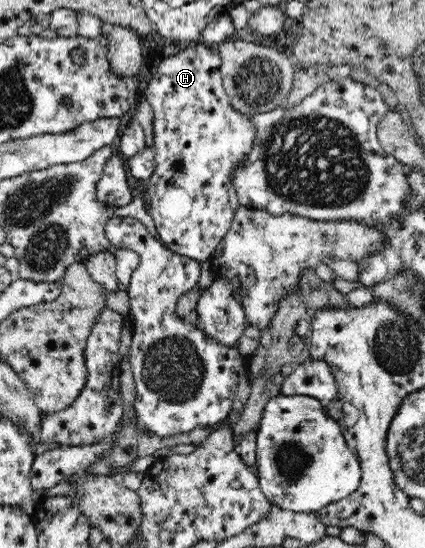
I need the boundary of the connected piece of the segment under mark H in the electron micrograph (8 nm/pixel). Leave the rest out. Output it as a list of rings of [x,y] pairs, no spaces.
[[[203,42],[185,45],[173,55],[162,58],[142,95],[154,110],[156,170],[148,181],[148,203],[159,239],[168,249],[199,262],[216,251],[231,229],[236,211],[241,206],[234,186],[236,170],[248,162],[258,136],[254,118],[232,107],[223,87],[220,67],[221,58],[215,47]]]

